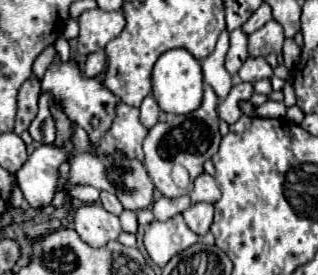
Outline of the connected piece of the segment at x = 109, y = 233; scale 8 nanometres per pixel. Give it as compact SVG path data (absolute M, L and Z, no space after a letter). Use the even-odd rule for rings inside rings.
M88 204L76 210L74 230L86 244L94 248L106 246L110 240L116 240L122 232L118 216L106 212L100 204Z

